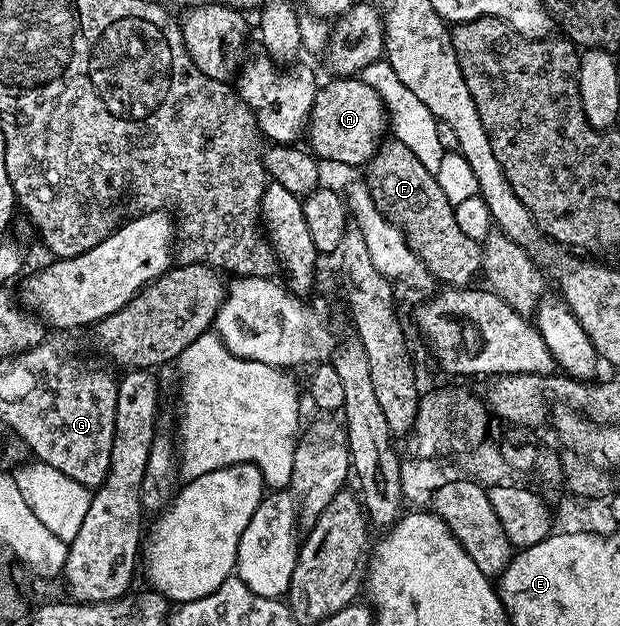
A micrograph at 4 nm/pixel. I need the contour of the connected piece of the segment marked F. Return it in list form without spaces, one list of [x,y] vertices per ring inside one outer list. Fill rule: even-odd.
[[[396,139],[384,140],[376,148],[365,172],[365,184],[371,190],[372,198],[383,213],[402,229],[407,244],[423,262],[426,272],[453,287],[470,286],[475,272],[481,269],[481,245],[457,227],[455,206],[441,191],[436,174],[427,171],[417,155]]]

